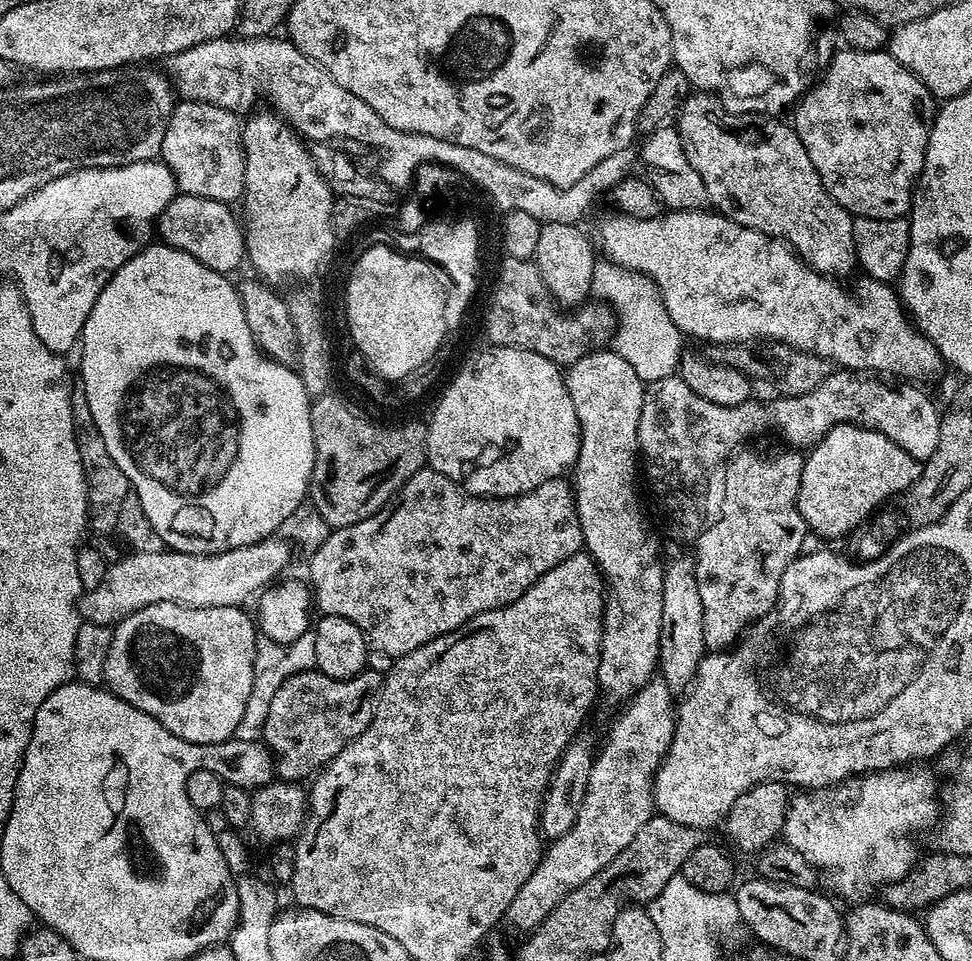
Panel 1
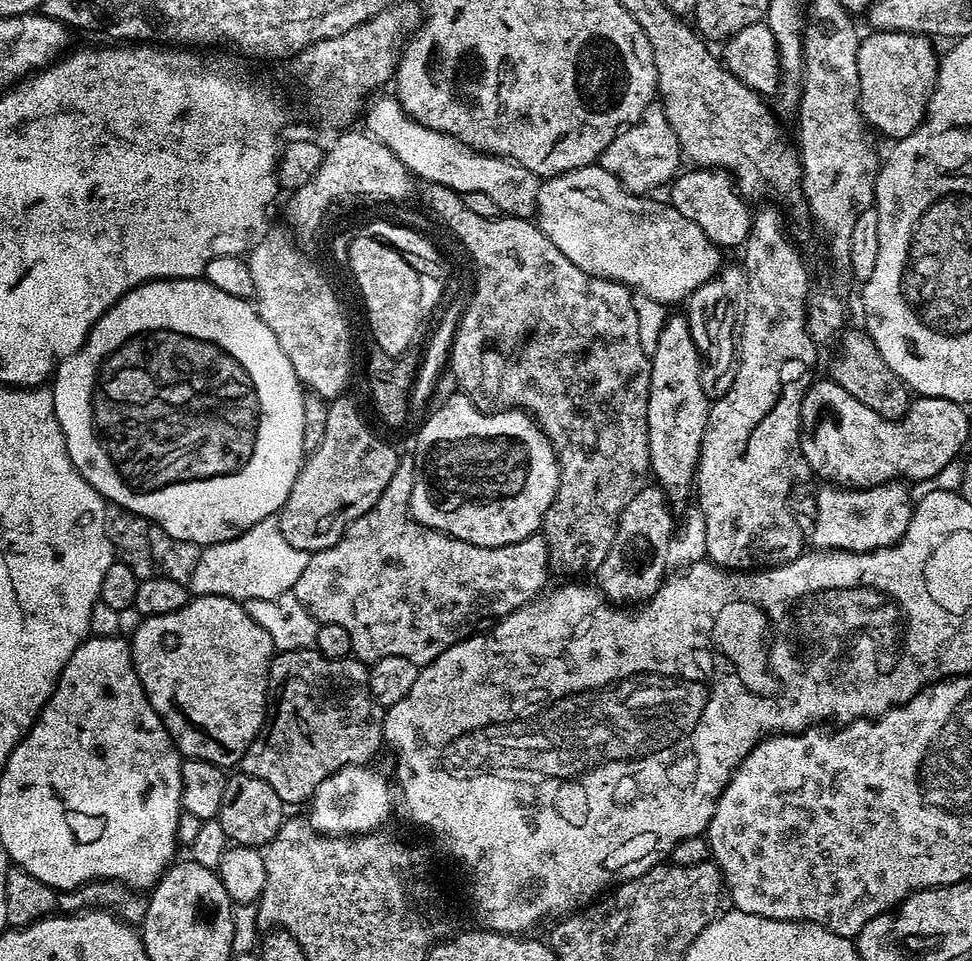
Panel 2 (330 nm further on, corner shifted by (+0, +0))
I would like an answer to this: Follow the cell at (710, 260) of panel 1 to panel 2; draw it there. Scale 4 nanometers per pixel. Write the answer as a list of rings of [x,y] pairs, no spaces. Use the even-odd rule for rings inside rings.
[[[587,164],[584,168],[563,172],[561,176],[547,177],[541,183],[535,219],[546,238],[550,238],[550,242],[554,242],[554,246],[574,262],[574,266],[604,280],[615,280],[658,303],[673,306],[679,300],[680,303],[687,301],[698,286],[720,271],[722,252],[710,242],[710,238],[706,238],[706,234],[702,234],[702,230],[698,230],[698,226],[694,226],[694,222],[690,222],[690,218],[682,218],[682,214],[667,203],[659,204],[652,199],[656,198],[626,191],[605,168]]]

